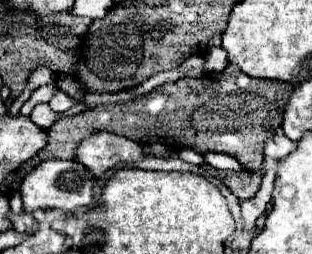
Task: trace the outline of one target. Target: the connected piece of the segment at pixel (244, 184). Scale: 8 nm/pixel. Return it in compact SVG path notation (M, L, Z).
M212 168L212 176L218 178L220 182L224 182L240 200L252 198L258 192L260 180L262 180L260 172L248 172L248 170L236 172L236 170L216 170L216 168Z

